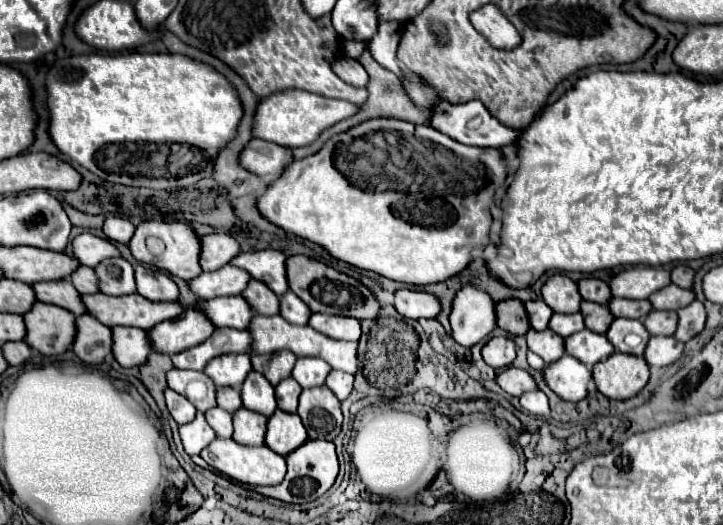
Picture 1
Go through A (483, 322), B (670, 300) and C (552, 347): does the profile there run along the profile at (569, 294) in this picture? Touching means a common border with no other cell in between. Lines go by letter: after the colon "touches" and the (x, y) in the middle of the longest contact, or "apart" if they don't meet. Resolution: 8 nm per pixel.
A: apart
B: apart
C: apart

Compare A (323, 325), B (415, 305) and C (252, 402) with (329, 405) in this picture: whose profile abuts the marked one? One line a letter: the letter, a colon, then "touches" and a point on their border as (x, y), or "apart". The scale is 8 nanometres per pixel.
A: apart
B: apart
C: apart

